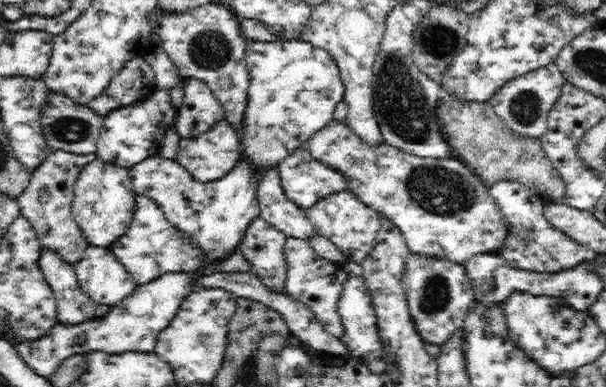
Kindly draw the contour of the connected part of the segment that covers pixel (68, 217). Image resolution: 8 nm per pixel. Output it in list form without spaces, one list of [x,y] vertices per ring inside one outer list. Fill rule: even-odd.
[[[53,149],[41,162],[40,168],[31,172],[29,185],[16,198],[20,214],[30,221],[41,246],[56,252],[66,262],[80,261],[90,245],[75,221],[71,204],[74,185],[82,167],[96,158],[96,153],[80,155]]]

